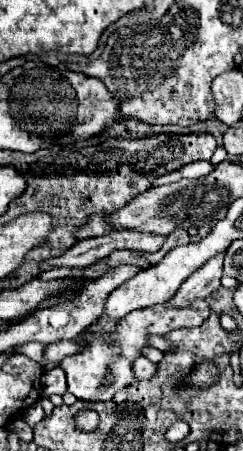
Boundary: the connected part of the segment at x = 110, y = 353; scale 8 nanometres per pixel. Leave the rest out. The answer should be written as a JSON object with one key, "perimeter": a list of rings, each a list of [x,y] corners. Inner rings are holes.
{"perimeter":[[[194,300],[186,306],[172,306],[168,302],[156,304],[144,310],[130,312],[124,320],[116,320],[116,324],[100,324],[96,328],[96,336],[88,340],[84,352],[76,352],[76,356],[68,356],[60,362],[60,368],[66,372],[68,378],[68,392],[72,392],[78,400],[88,402],[108,402],[120,390],[132,384],[132,360],[142,356],[142,350],[148,346],[150,336],[164,336],[178,328],[196,328],[208,316],[212,308],[206,300]]]}

